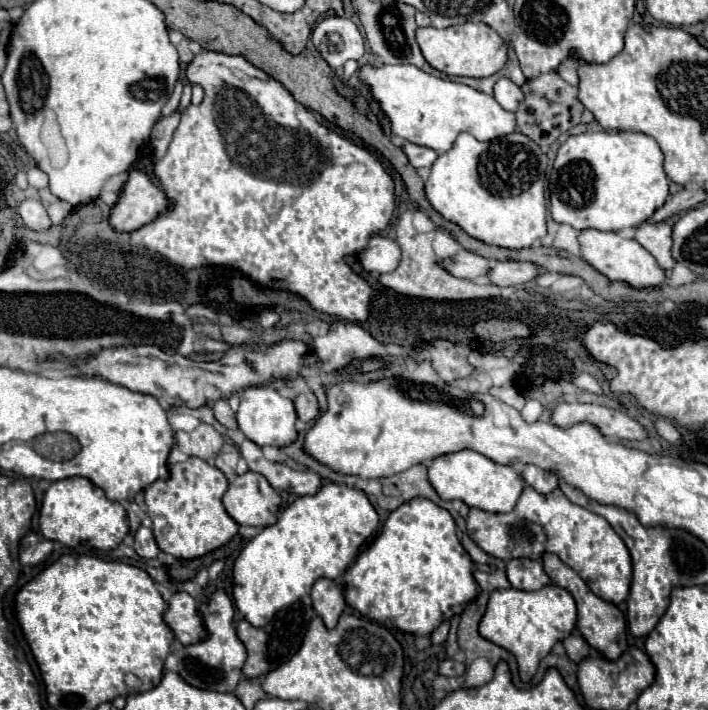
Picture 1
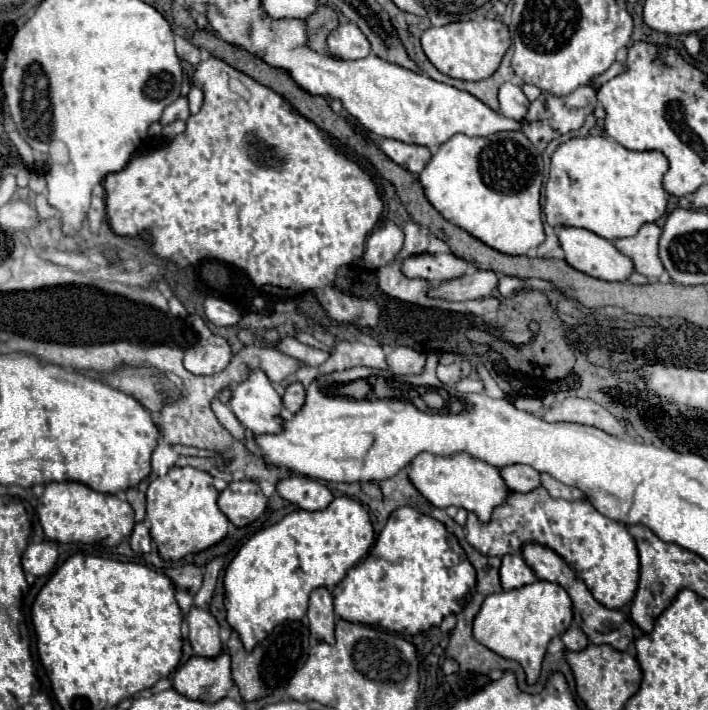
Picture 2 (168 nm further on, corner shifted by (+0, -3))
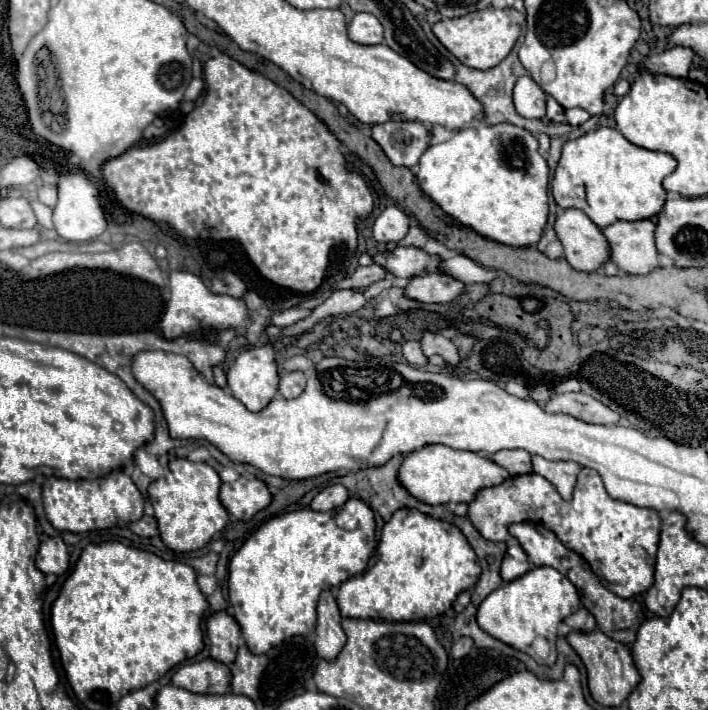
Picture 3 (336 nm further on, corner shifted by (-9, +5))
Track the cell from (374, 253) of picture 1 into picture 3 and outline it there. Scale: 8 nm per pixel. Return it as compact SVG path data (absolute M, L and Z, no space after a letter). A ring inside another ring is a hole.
M387 206L373 224L377 242L399 242L409 230L409 218L399 206Z

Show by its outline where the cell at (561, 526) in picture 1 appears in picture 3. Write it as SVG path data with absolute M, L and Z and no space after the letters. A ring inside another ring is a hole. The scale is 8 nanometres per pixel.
M581 466L571 502L565 502L547 478L531 472L523 476L511 476L495 488L483 488L483 492L479 492L479 496L475 496L475 500L471 500L467 506L467 516L473 526L483 538L493 542L505 542L511 538L507 528L513 522L529 520L543 524L555 532L555 536L567 548L581 554L597 578L621 598L643 594L653 584L661 514L653 508L639 508L635 504L611 498L605 492L599 472L591 468Z

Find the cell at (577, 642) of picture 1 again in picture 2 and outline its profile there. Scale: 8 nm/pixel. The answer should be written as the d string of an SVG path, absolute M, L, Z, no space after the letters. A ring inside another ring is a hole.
M576 624L570 626L570 628L562 634L562 642L564 642L566 650L570 650L570 652L580 652L580 650L584 650L584 648L588 646L586 634L584 634Z

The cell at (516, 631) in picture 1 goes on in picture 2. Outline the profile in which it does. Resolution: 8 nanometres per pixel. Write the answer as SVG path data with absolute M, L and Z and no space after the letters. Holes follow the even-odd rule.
M538 580L516 590L490 594L474 620L474 638L502 658L520 662L526 672L526 682L534 684L540 676L540 666L550 640L566 632L570 624L572 602L566 590L560 584Z

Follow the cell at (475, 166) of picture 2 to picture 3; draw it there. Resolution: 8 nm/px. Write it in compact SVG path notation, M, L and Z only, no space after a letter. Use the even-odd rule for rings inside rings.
M483 124L481 128L467 128L457 130L453 138L447 142L441 140L452 133L443 127L432 128L431 145L423 156L419 158L419 188L447 212L453 220L459 220L459 224L471 228L473 232L479 232L479 236L507 244L507 246L529 246L539 242L543 226L547 222L547 186L549 186L549 168L545 158L537 152L537 138L513 124Z

